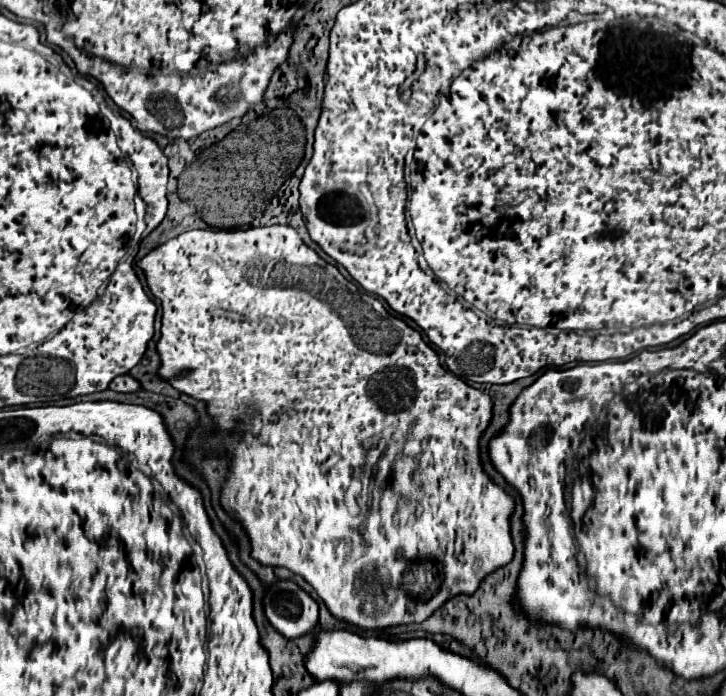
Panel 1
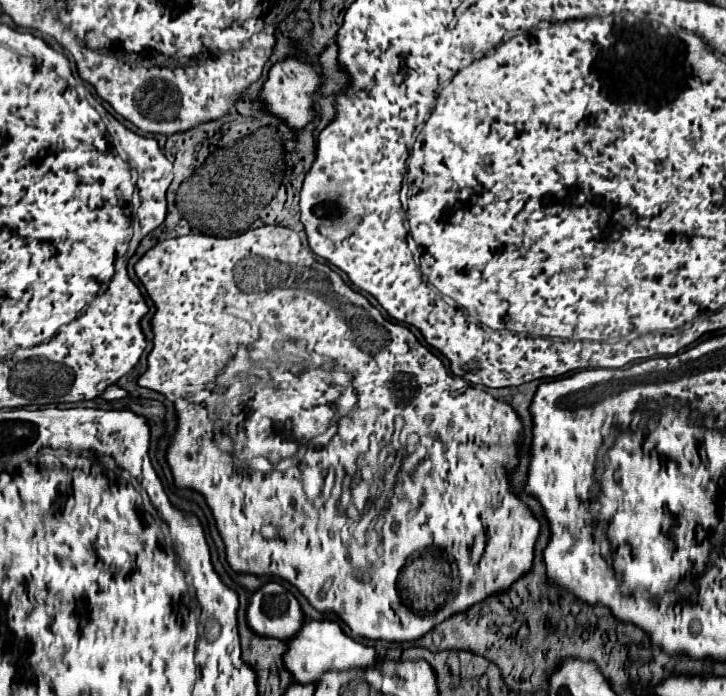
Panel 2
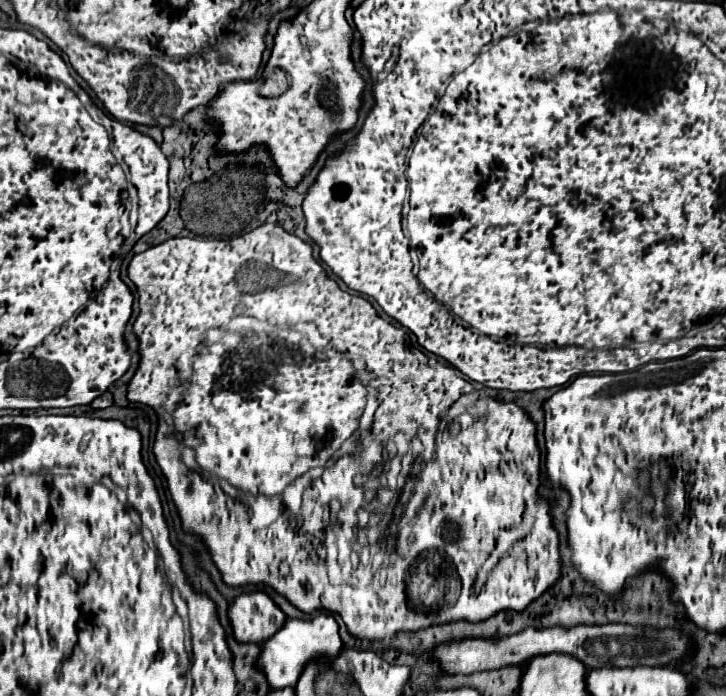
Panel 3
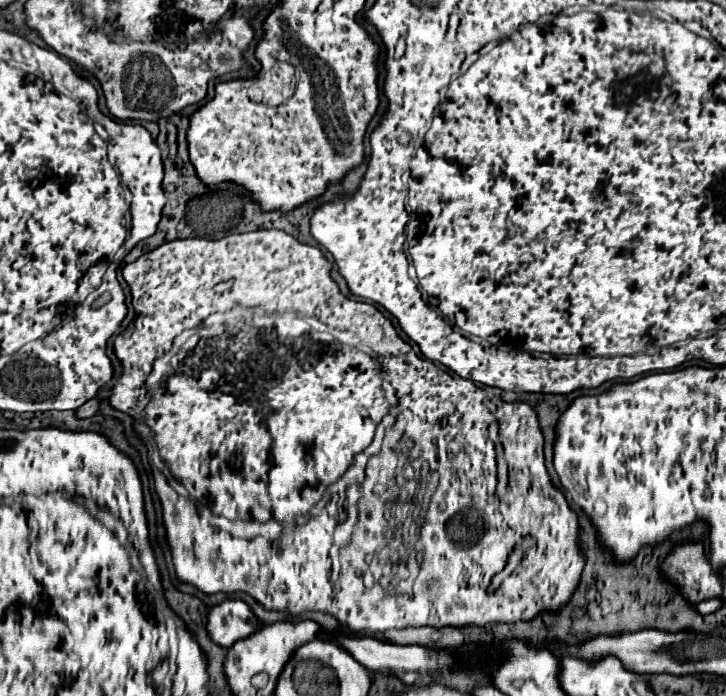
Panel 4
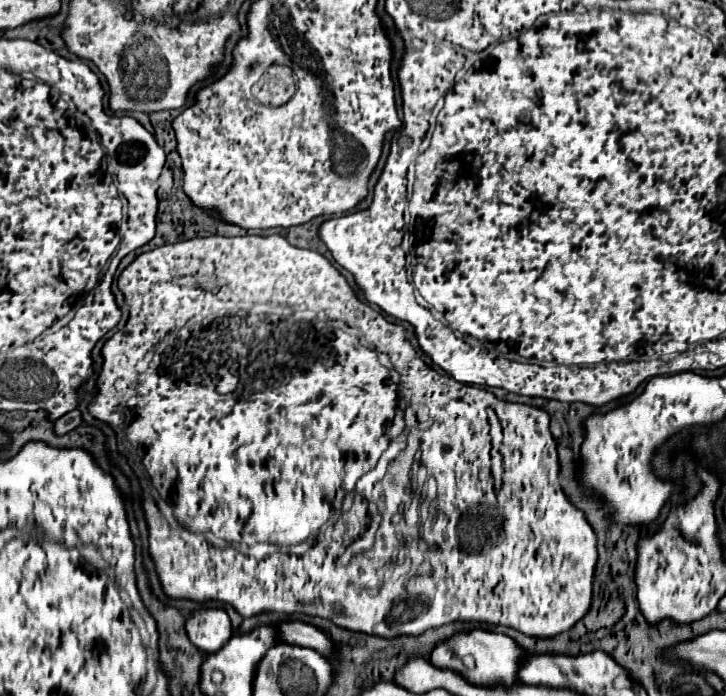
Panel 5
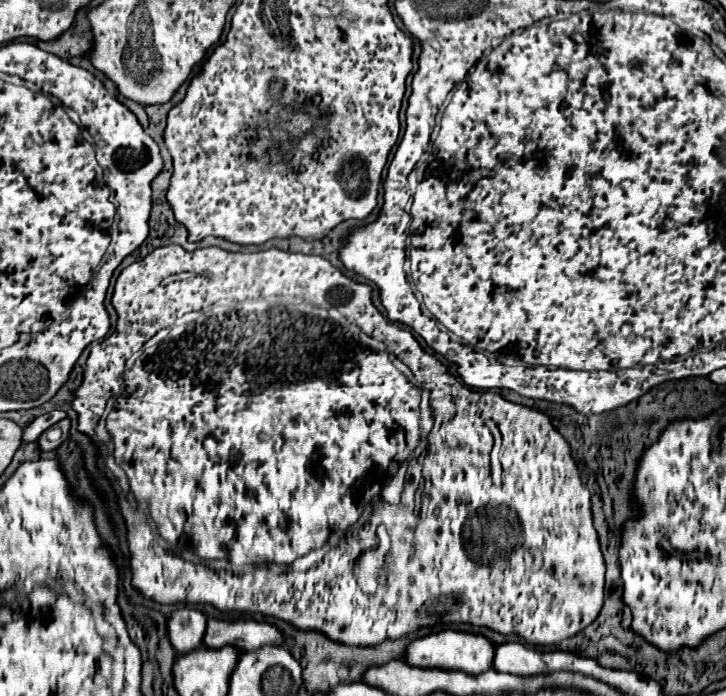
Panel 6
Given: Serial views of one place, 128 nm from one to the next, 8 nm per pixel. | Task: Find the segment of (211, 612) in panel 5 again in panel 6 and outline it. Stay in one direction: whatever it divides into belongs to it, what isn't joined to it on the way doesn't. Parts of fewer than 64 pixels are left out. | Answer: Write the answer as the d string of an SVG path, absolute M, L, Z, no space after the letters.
M192 608L176 610L168 616L168 638L178 654L186 654L202 646L206 632L206 616Z

